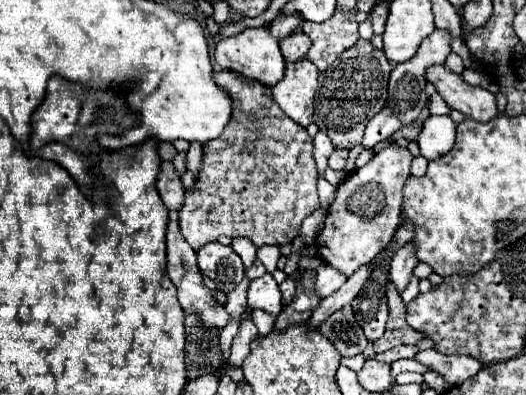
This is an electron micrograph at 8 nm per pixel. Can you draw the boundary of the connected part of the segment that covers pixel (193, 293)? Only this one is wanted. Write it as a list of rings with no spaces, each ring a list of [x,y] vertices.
[[[170,211],[170,223],[168,223],[168,231],[166,231],[166,245],[168,245],[168,265],[166,265],[166,271],[168,271],[172,283],[178,289],[178,301],[180,301],[182,309],[186,313],[198,313],[206,327],[218,327],[222,331],[222,327],[228,323],[228,313],[224,309],[224,305],[216,303],[216,299],[212,297],[212,291],[208,287],[204,287],[200,269],[196,265],[196,253],[194,253],[194,249],[186,243],[186,239],[180,233],[180,219],[178,219],[176,211]]]

